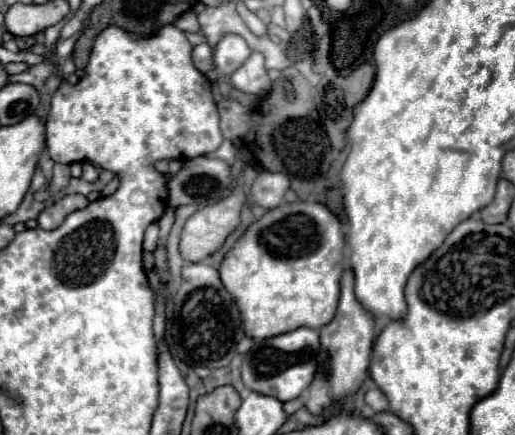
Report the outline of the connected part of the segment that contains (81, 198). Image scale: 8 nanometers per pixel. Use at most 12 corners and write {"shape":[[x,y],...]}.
{"shape":[[65,195],[41,211],[41,229],[55,229],[69,213],[89,205],[85,195]]}

